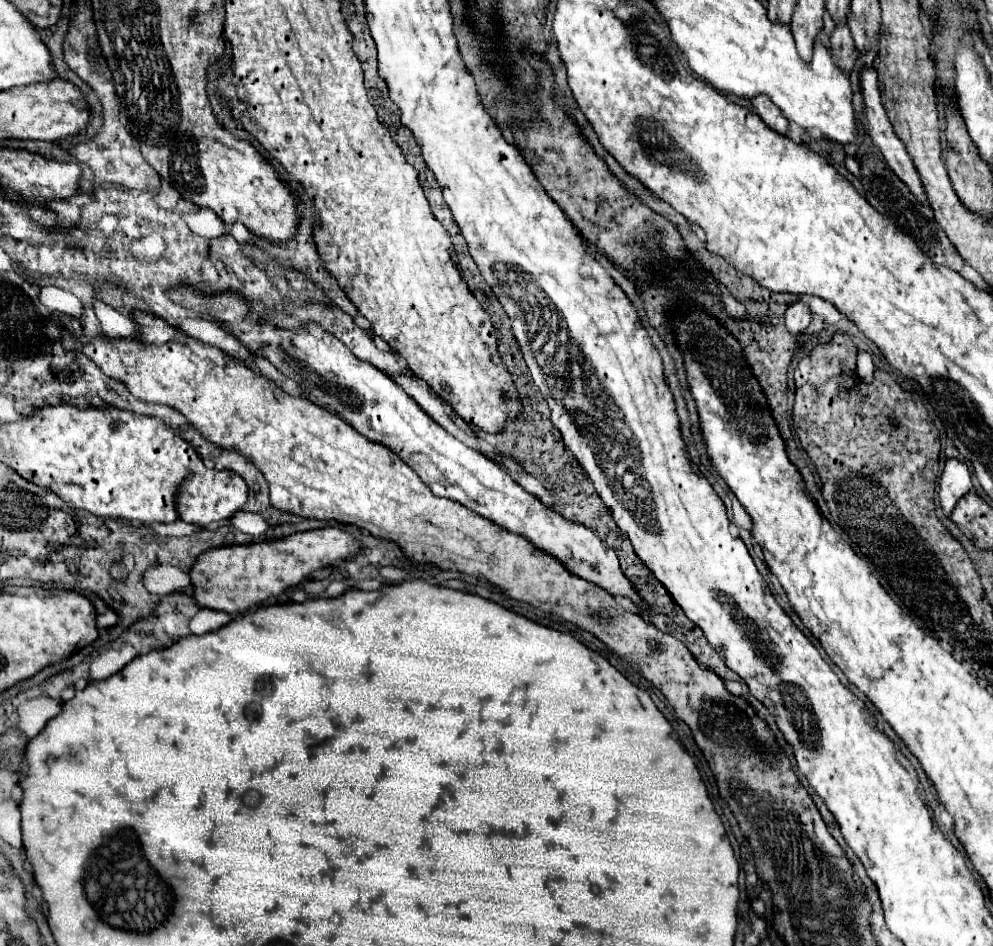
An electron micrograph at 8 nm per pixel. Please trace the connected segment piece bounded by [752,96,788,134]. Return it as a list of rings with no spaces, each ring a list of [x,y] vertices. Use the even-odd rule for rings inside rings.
[[[756,96],[756,100],[752,100],[752,106],[756,110],[756,114],[776,132],[784,134],[788,120],[784,118],[784,114],[780,112],[780,108],[776,108],[776,104],[772,104],[772,100],[768,100],[768,96]]]

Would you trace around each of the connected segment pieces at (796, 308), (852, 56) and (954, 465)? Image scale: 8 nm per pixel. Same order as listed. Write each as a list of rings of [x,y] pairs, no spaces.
[[[794,302],[794,304],[784,312],[784,324],[786,324],[788,332],[794,332],[794,336],[796,336],[796,334],[802,334],[802,332],[808,328],[810,320],[812,320],[812,312],[810,312],[810,308],[808,308],[806,304],[802,304],[802,302]]]
[[[838,26],[830,38],[830,46],[832,46],[832,58],[840,64],[840,68],[844,68],[850,74],[858,58],[858,50],[850,30],[846,26]]]
[[[954,458],[946,460],[944,472],[940,476],[940,490],[938,490],[940,510],[944,512],[944,516],[950,516],[956,502],[970,490],[972,490],[972,478],[968,466]]]

